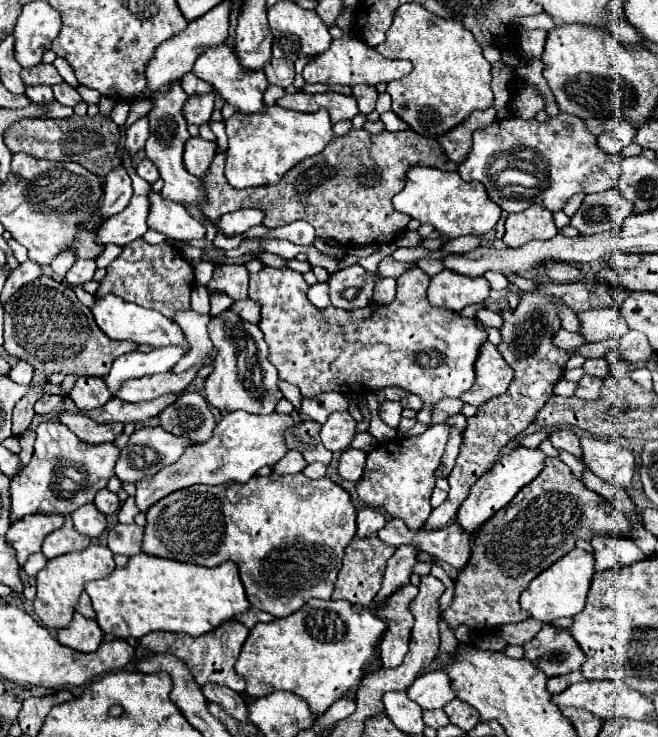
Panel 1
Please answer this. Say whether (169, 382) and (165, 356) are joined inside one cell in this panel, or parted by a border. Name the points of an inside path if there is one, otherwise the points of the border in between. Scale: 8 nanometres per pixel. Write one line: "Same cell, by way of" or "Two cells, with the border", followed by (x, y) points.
Two cells, with the border (115, 397), (119, 388), (130, 379), (141, 379), (148, 375), (173, 371)

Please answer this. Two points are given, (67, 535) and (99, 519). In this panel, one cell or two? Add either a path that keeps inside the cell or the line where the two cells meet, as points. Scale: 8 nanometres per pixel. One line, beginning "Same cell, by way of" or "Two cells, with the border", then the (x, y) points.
Two cells, with the border (69, 515), (71, 517), (71, 520), (73, 521), (76, 531), (80, 533), (80, 535), (85, 535), (86, 537), (89, 537), (91, 540)

